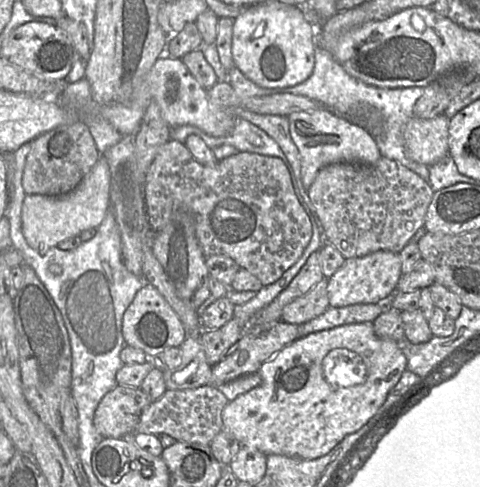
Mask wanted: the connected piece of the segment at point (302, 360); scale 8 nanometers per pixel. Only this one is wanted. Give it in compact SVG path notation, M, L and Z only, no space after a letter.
M373 322L346 324L331 329L310 333L290 343L260 367L261 383L250 391L229 401L222 411L223 431L230 434L242 446L254 448L265 455L282 455L291 458L313 460L330 452L342 439L361 428L385 401L389 391L397 384L406 370L407 359L402 352L401 343L380 338L376 335Z

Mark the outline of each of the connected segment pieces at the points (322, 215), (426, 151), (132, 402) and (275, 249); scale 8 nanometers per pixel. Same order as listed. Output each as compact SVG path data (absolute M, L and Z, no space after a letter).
M383 156L373 164L350 162L337 162L328 164L319 170L312 185L308 189L310 202L315 209L315 212L324 228L327 242L333 244L345 259L363 257L379 250L400 253L400 251L406 246L406 244L410 240L412 240L416 232L419 229L424 228L425 216L428 207L432 201L433 195L434 191L431 188L430 184L426 182L423 178L421 178L418 174L411 171L400 162Z
M444 114L431 119L413 116L403 130L406 155L427 166L441 161L449 153L449 123Z
M117 385L102 398L97 406L94 413L94 427L103 438L131 437L136 433L142 412L151 403L152 400L141 388Z
M169 139L146 173L145 203L153 232L162 230L177 211L191 213L205 255L225 255L256 276L262 285L276 282L308 246L312 221L297 198L290 172L276 156L239 152L214 166L198 162L185 143Z

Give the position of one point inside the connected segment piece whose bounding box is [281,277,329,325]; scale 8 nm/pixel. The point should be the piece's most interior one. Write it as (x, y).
(315, 302)

